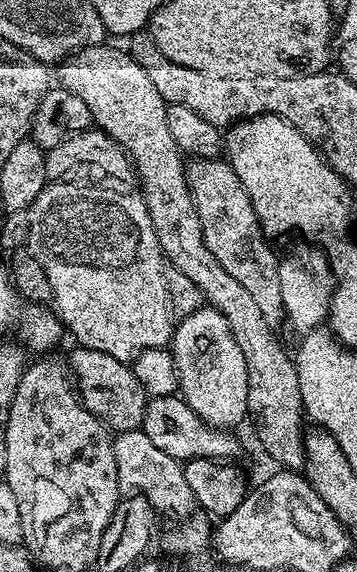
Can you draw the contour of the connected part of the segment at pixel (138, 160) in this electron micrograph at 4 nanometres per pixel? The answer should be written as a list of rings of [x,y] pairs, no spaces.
[[[108,45],[85,46],[71,58],[65,58],[58,66],[59,85],[78,96],[78,100],[90,108],[93,123],[128,154],[135,177],[140,177],[139,189],[167,265],[190,276],[190,280],[198,284],[205,303],[226,318],[226,324],[246,360],[247,417],[250,422],[252,418],[256,425],[256,438],[261,448],[274,461],[280,462],[276,464],[283,469],[303,471],[306,433],[303,422],[306,422],[306,415],[302,392],[298,388],[296,363],[276,339],[277,331],[266,324],[266,316],[262,316],[250,292],[246,292],[246,288],[242,288],[242,284],[238,284],[238,280],[234,280],[234,276],[214,260],[214,252],[210,252],[206,240],[202,240],[202,223],[198,220],[198,208],[194,208],[188,187],[186,158],[180,153],[178,144],[174,144],[174,136],[170,136],[170,128],[166,125],[169,103],[158,96],[158,88],[154,88],[142,67],[134,64],[127,49],[115,50]]]

